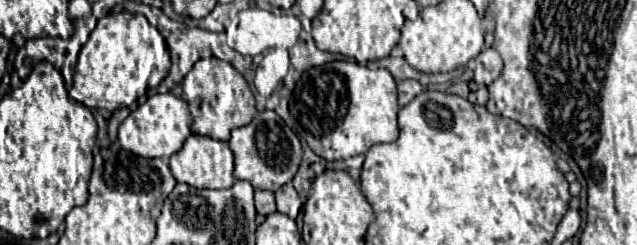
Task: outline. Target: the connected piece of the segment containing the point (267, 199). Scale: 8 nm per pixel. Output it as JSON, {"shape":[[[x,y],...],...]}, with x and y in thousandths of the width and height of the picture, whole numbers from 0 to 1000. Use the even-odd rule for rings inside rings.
{"shape":[[[402,776],[402,865],[411,882],[421,882],[427,865],[433,865],[433,833],[430,833],[430,792],[421,776]]]}

